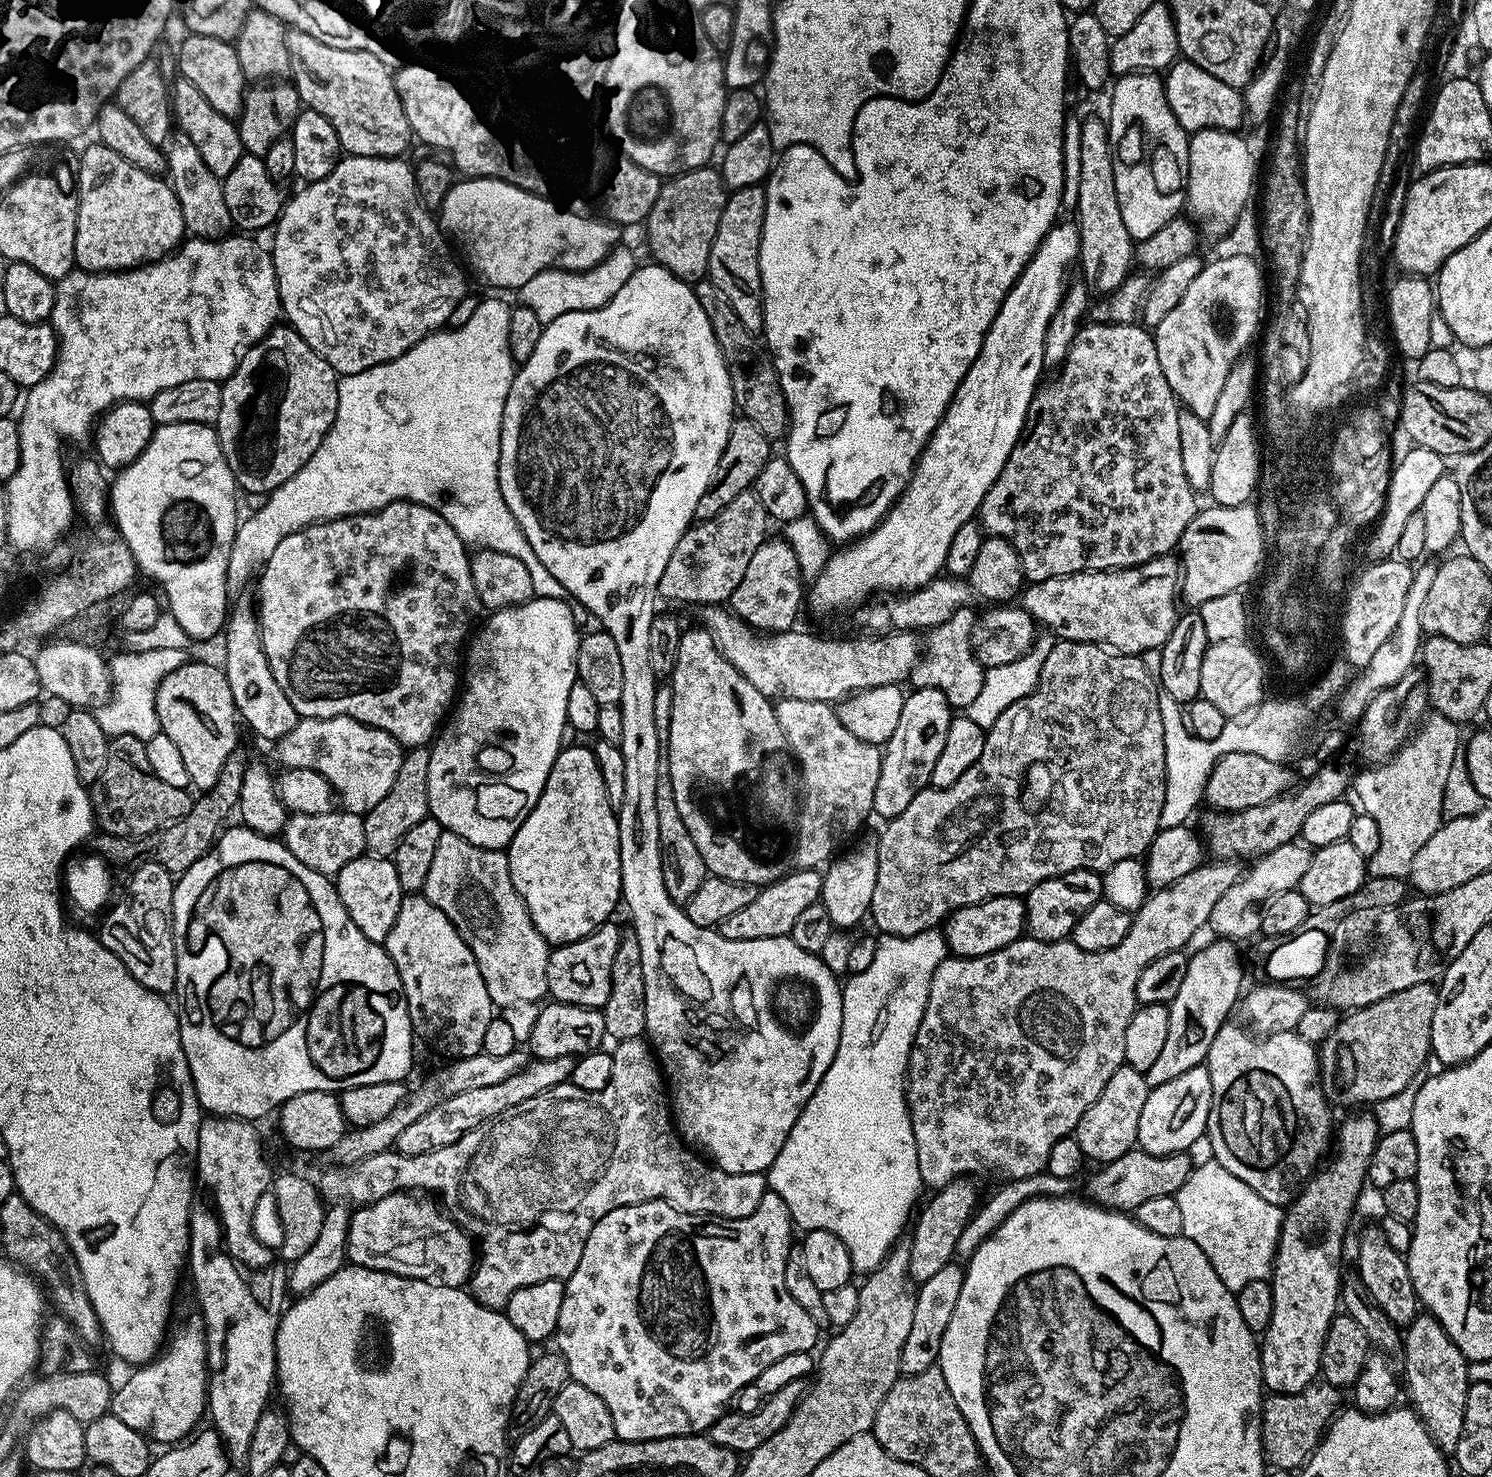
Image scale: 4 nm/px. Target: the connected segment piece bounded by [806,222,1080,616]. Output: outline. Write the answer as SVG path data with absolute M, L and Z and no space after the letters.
M1075 223L1053 224L1014 286L1006 294L982 342L978 358L974 358L966 378L962 378L958 390L952 396L944 417L938 422L927 446L921 450L904 492L892 503L892 508L880 519L876 529L858 540L845 543L841 552L833 551L829 555L826 566L807 589L807 607L812 607L820 616L828 616L836 611L844 612L847 608L859 609L877 594L913 592L915 588L926 586L944 572L946 550L950 550L950 541L963 524L969 523L979 513L982 498L986 498L986 490L990 490L998 474L1002 474L1002 466L1006 466L1006 458L1010 458L1010 450L1014 450L1024 428L1024 419L1032 396L1041 383L1040 372L1045 371L1042 342L1048 322L1063 296L1066 282L1064 271L1071 264L1073 267L1079 254L1080 232Z

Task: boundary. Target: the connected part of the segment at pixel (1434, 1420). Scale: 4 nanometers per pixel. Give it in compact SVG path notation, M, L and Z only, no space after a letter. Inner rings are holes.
M1417 1314L1403 1329L1404 1366L1402 1384L1408 1387L1411 1407L1441 1452L1455 1453L1458 1438L1462 1438L1462 1422L1466 1418L1466 1394L1468 1393L1468 1366L1470 1361L1454 1346L1450 1334L1427 1314Z

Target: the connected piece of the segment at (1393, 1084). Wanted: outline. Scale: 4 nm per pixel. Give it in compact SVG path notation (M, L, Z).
M1432 984L1410 986L1365 1008L1357 1008L1336 1023L1336 1029L1318 1045L1320 1078L1325 1089L1336 1084L1340 1104L1368 1104L1391 1098L1404 1090L1430 1058L1430 1026L1434 1022L1438 991Z

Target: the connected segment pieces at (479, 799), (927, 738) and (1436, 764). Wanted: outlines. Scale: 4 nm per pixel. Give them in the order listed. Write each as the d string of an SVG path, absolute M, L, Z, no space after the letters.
M536 596L518 606L495 609L489 615L492 617L481 626L480 633L478 633L478 628L478 631L471 637L470 643L467 645L466 672L468 668L468 681L465 684L463 681L462 691L458 696L458 703L455 705L450 719L443 725L442 731L435 737L434 743L430 748L428 811L444 827L445 832L458 834L462 838L466 838L466 842L474 842L474 846L478 846L479 848L507 849L514 838L514 834L518 834L522 822L526 822L530 810L534 810L534 806L546 786L546 778L550 774L550 770L560 753L562 747L562 730L568 724L568 719L566 718L566 701L570 695L570 686L578 683L576 659L578 658L578 646L580 645L582 635L581 629L576 629L576 620L572 617L571 607L573 608L573 605L567 599L559 600L558 598Z
M918 688L909 691L902 702L902 715L898 718L898 727L895 728L894 734L890 734L888 743L883 745L882 755L880 757L880 773L878 774L878 786L874 790L874 802L872 803L873 813L878 817L881 816L881 821L887 822L893 820L898 814L902 814L902 810L906 810L906 806L910 806L910 801L913 800L914 794L918 794L923 788L929 787L932 775L934 774L934 762L938 762L938 754L942 754L942 745L946 742L946 730L950 730L950 722L952 721L954 710L946 702L946 694L942 694L942 690L934 690L933 688Z
M1434 710L1429 711L1425 715L1424 719L1420 721L1420 727L1412 733L1407 742L1398 749L1398 751L1393 754L1390 759L1385 760L1382 764L1373 764L1371 766L1361 767L1361 772L1354 776L1354 792L1356 788L1356 796L1360 799L1359 807L1363 810L1365 815L1368 815L1374 819L1378 827L1378 848L1374 854L1369 858L1368 862L1368 873L1374 877L1390 878L1398 877L1400 879L1405 879L1409 872L1410 863L1414 860L1414 855L1418 854L1418 850L1422 848L1430 840L1432 834L1436 833L1443 823L1442 819L1442 792L1445 789L1446 777L1449 775L1450 766L1454 763L1454 758L1462 746L1462 736L1460 740L1460 732L1462 732L1461 725L1455 724L1450 718L1446 718L1442 714L1438 714Z

